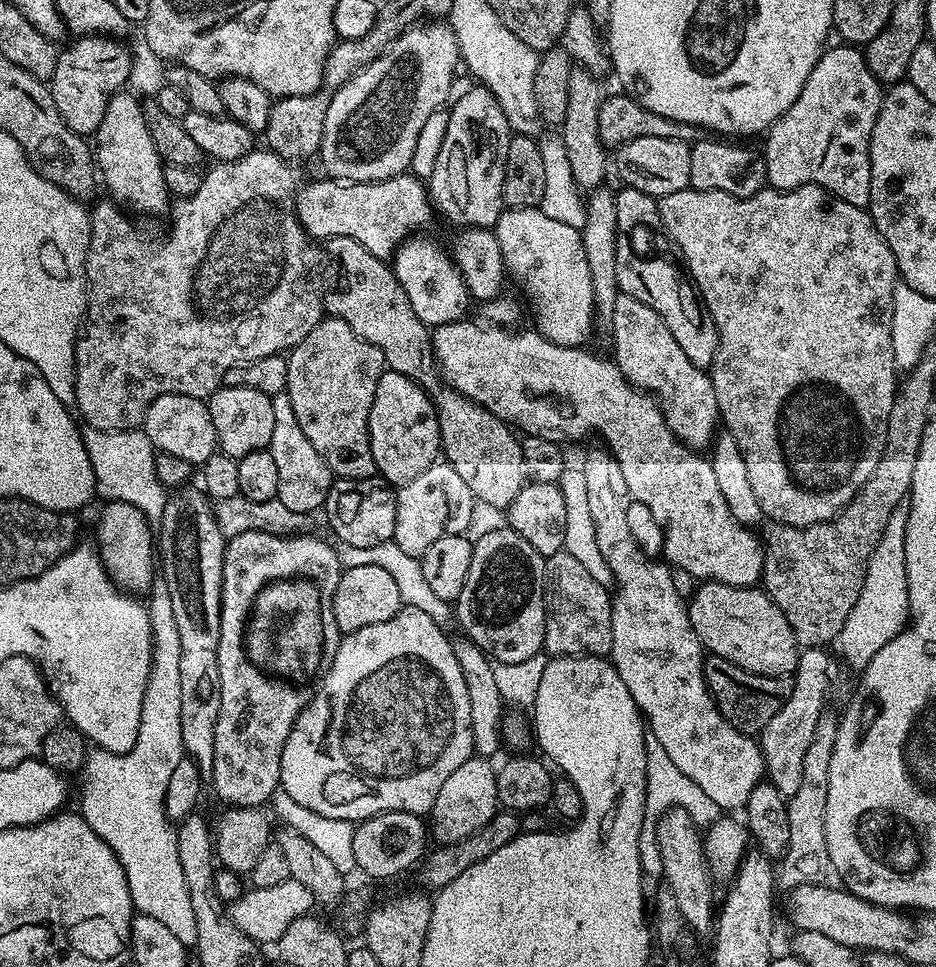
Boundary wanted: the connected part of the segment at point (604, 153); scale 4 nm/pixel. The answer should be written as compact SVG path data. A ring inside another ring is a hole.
M573 66L570 70L570 99L566 102L566 118L559 125L558 133L565 142L566 155L570 160L574 182L580 190L595 190L605 183L604 175L610 172L610 152L600 137L598 118L606 92L600 89L601 81L585 68Z

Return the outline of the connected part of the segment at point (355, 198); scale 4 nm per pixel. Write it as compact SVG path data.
M413 174L386 178L378 182L362 182L361 184L349 184L343 180L323 178L324 180L312 180L303 185L296 194L296 217L309 237L316 236L321 242L338 238L354 238L358 246L366 246L370 254L378 259L388 262L395 257L396 249L408 239L409 236L419 233L434 217L434 205L430 199L430 193L425 181Z

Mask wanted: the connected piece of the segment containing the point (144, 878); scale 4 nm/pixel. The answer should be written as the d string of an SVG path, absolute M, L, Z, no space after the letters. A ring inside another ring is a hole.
M156 574L152 578L151 594L152 600L147 605L152 618L152 673L142 698L142 722L138 726L138 738L129 752L89 751L82 769L84 789L80 792L78 814L86 826L90 826L90 830L94 830L94 834L98 834L98 838L102 838L102 842L114 850L127 876L135 911L139 915L158 919L184 947L192 948L197 942L194 908L190 905L190 894L178 859L176 828L164 809L170 777L177 769L179 760L185 757L182 746L182 682L178 678L178 665L182 663L182 642L178 642L178 622L174 622L174 606L170 602L170 590L163 575Z

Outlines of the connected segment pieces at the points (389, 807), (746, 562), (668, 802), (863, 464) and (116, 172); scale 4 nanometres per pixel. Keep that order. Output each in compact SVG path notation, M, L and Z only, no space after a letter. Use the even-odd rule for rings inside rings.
M401 607L390 622L378 622L378 626L362 626L362 630L347 633L341 639L338 650L334 654L334 662L330 670L319 681L316 697L298 714L294 726L290 730L290 738L286 738L286 746L282 746L282 770L280 771L280 788L301 806L306 806L316 814L326 818L344 819L351 822L369 820L383 812L415 812L428 814L434 806L438 790L446 778L454 770L473 755L472 723L470 722L470 697L466 695L466 681L462 679L462 666L458 666L458 658L454 658L452 640L445 629L434 622L422 610Z
M465 318L455 320L453 324L443 324L431 329L430 335L432 338L434 363L442 377L443 383L447 387L453 388L455 392L460 392L466 398L470 398L476 404L480 404L486 410L490 410L499 420L504 421L505 424L515 426L517 429L525 428L523 431L527 435L537 436L538 438L550 438L554 443L561 446L567 445L567 440L580 440L583 436L590 435L591 432L597 432L598 435L604 436L605 442L608 443L605 444L607 451L611 452L612 457L618 462L618 467L620 467L622 474L626 478L626 486L630 486L630 494L633 501L637 505L641 504L652 515L653 522L660 527L660 532L664 535L665 557L663 556L663 559L673 569L681 568L686 570L687 574L695 577L700 582L717 580L723 584L738 586L739 588L751 588L761 583L764 574L764 544L761 537L759 540L752 533L755 531L751 527L739 524L734 518L734 514L730 514L730 506L726 506L726 498L722 498L722 490L718 490L718 481L714 478L711 459L707 455L701 454L697 449L688 448L685 444L680 443L680 439L673 434L670 426L666 426L666 418L662 414L659 404L656 403L649 393L635 388L611 359L603 360L602 357L595 356L592 352L586 352L587 350L583 347L571 348L570 346L556 345L535 330L512 332L516 330L508 326L485 326L483 323L480 324L475 324L472 318Z
M645 735L646 742L646 802L644 804L644 825L642 834L638 838L638 858L642 870L646 874L660 872L659 846L656 843L657 820L670 808L681 808L699 826L709 826L722 816L721 808L714 802L710 802L710 797L702 791L695 782L690 782L678 766L674 766L674 761L662 750L658 743L658 738L652 735Z
M803 184L800 188L787 190L765 190L750 198L738 198L734 194L726 194L722 190L698 190L689 186L678 190L678 194L666 194L659 197L658 207L660 220L664 223L664 231L668 233L668 237L678 246L678 250L682 250L688 273L692 275L692 281L696 283L696 288L700 291L701 298L704 299L704 305L708 307L708 312L714 318L714 326L718 330L718 350L714 354L714 362L710 369L714 398L718 398L718 410L720 411L723 427L730 434L734 434L734 442L738 442L738 450L742 450L742 458L746 458L746 471L748 471L750 477L750 486L758 498L758 506L761 513L767 519L769 516L769 521L778 524L789 524L795 528L805 528L811 524L821 524L827 520L834 519L858 495L860 488L874 474L874 470L878 470L878 462L882 458L882 450L886 446L886 434L888 433L888 423L890 422L890 406L894 404L898 387L898 369L894 362L894 342L890 338L892 311L894 310L894 290L898 283L898 273L894 262L894 254L890 254L890 246L886 246L882 234L878 234L878 230L872 221L872 213L854 206L842 198L833 196L825 188L819 188L817 184Z
M128 90L116 92L110 98L110 102L106 106L106 114L102 114L102 126L98 126L98 130L94 134L94 155L96 167L102 177L103 187L104 184L108 187L109 193L107 192L107 195L115 203L131 210L133 213L145 212L148 216L162 211L164 207L165 211L169 207L170 197L164 181L165 163L160 159L158 150L154 150L154 138L150 138L150 130L146 128L144 104L141 101L136 101L128 93Z

